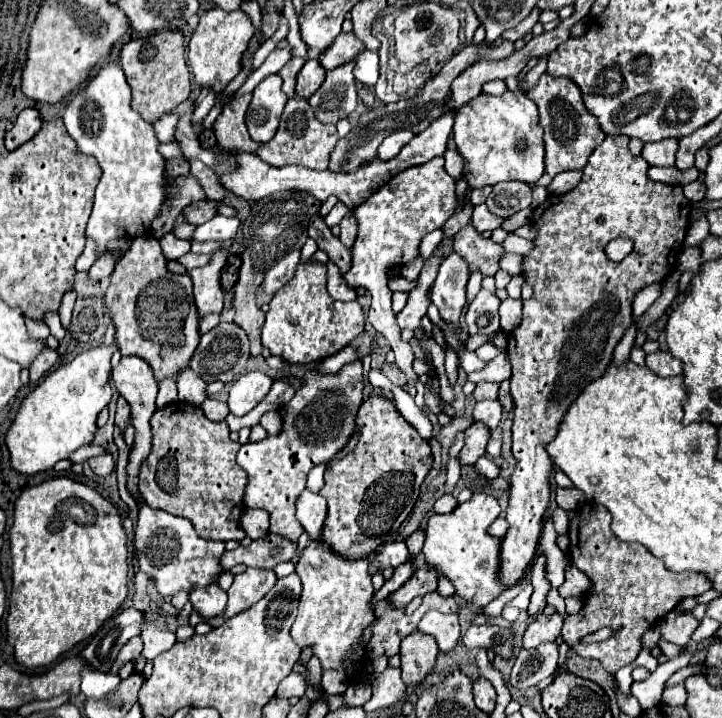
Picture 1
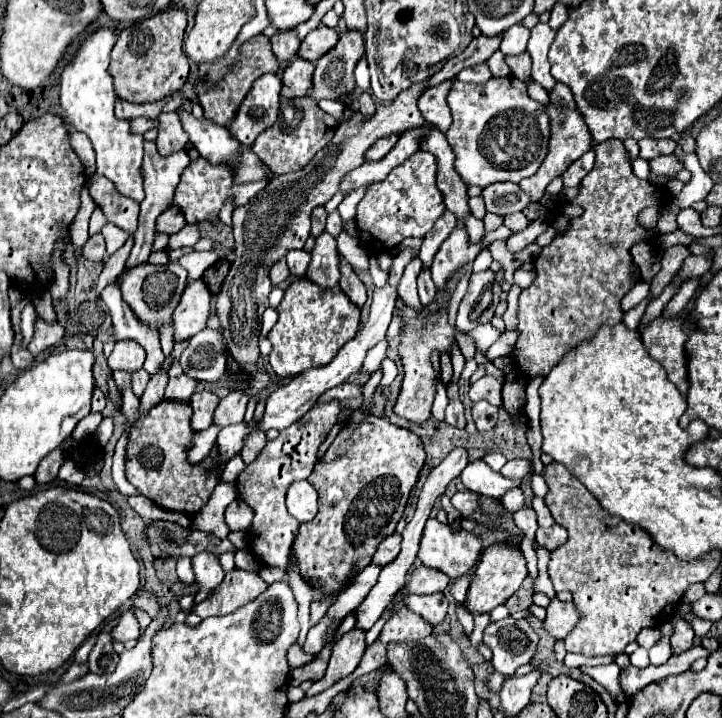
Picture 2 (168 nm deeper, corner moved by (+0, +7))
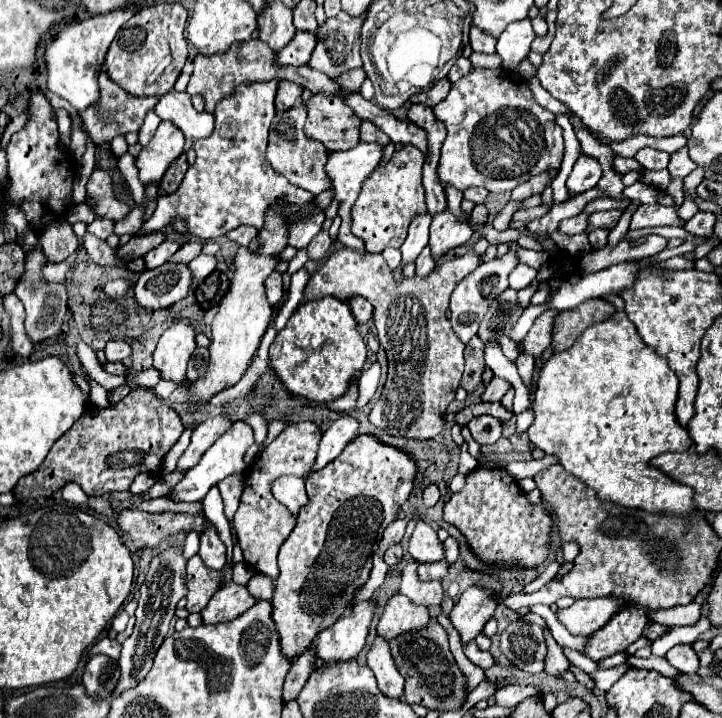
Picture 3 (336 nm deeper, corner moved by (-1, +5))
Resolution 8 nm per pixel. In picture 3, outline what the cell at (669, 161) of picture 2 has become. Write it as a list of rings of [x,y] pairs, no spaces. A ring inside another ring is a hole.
[[[616,154],[613,158],[613,170],[615,170],[615,172],[619,172],[619,174],[627,174],[629,170],[639,170],[639,168],[641,168],[641,164],[637,164],[637,162],[635,162],[635,158],[627,160],[627,158],[623,158],[623,156],[618,156]]]

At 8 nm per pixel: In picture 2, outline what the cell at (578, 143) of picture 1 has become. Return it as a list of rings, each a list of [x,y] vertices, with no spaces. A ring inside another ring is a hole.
[[[556,82],[552,90],[548,90],[548,98],[550,102],[546,104],[546,114],[550,116],[550,142],[548,142],[548,156],[546,160],[542,162],[542,166],[538,168],[538,172],[526,180],[520,182],[520,188],[532,198],[532,202],[540,202],[540,198],[544,196],[544,190],[546,186],[556,178],[560,176],[574,160],[578,160],[580,156],[584,156],[588,150],[590,150],[590,144],[592,144],[592,134],[588,132],[588,126],[584,122],[584,116],[580,114],[578,106],[574,104],[574,96],[572,96],[572,90],[562,84],[562,82]]]

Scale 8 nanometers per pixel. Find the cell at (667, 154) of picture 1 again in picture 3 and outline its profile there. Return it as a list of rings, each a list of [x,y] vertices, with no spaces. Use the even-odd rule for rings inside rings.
[[[643,148],[635,154],[635,160],[645,168],[645,170],[663,170],[669,164],[669,154],[653,148]]]

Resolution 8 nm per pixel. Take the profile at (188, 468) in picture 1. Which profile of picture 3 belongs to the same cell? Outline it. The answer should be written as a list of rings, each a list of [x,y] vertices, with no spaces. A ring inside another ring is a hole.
[[[147,388],[131,390],[123,400],[119,400],[117,404],[109,404],[107,408],[89,406],[85,414],[53,444],[53,448],[49,450],[49,456],[43,460],[37,472],[31,472],[29,476],[21,478],[15,484],[13,496],[17,498],[17,502],[27,502],[29,498],[37,500],[39,496],[49,498],[69,482],[79,484],[87,496],[101,496],[105,492],[129,490],[137,474],[157,472],[161,468],[165,454],[177,442],[181,432],[183,432],[183,424],[181,424],[179,414],[171,410],[169,406],[165,406],[163,400],[153,394],[153,390],[147,390]]]

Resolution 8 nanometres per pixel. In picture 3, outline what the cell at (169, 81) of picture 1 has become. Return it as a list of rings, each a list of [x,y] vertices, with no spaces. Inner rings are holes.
[[[153,4],[141,8],[127,24],[121,26],[109,46],[105,64],[109,78],[133,96],[163,96],[169,92],[187,62],[185,38],[187,10],[181,4]]]

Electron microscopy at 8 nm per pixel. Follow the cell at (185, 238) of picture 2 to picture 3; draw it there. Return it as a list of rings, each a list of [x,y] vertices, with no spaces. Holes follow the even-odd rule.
[[[163,242],[163,244],[159,244],[157,248],[153,248],[151,252],[147,252],[147,254],[143,256],[143,260],[145,260],[145,270],[153,270],[153,268],[165,264],[165,262],[179,250],[179,246],[181,246],[179,242]]]

